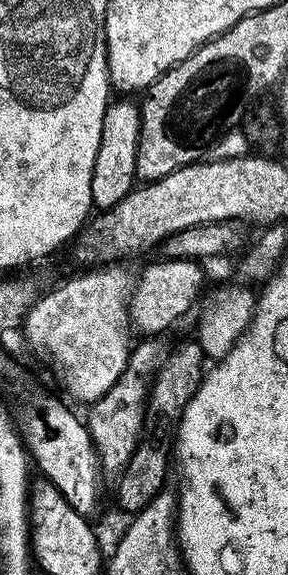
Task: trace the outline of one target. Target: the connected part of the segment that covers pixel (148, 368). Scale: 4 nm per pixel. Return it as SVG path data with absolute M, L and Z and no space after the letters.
M163 337L140 338L131 348L125 373L121 373L121 377L113 381L113 389L109 389L109 393L102 395L96 403L90 404L88 411L91 412L85 415L87 432L97 449L99 466L104 476L120 476L144 438L143 419L148 418L148 395L155 375L162 369L169 354L169 346L167 347L165 340Z

